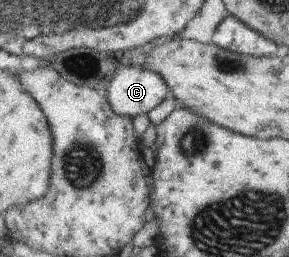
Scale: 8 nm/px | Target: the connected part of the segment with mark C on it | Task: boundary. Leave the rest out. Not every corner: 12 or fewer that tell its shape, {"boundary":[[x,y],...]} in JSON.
{"boundary":[[123,62],[104,94],[115,114],[148,114],[171,92],[161,73]]}

